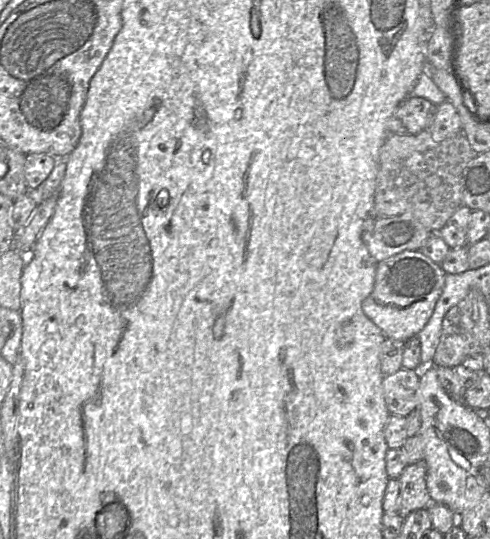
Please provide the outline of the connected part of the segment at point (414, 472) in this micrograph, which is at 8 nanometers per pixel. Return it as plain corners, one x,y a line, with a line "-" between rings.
423,461
406,466
398,478
399,510
405,518
409,513
424,509
433,501
426,486
426,465

